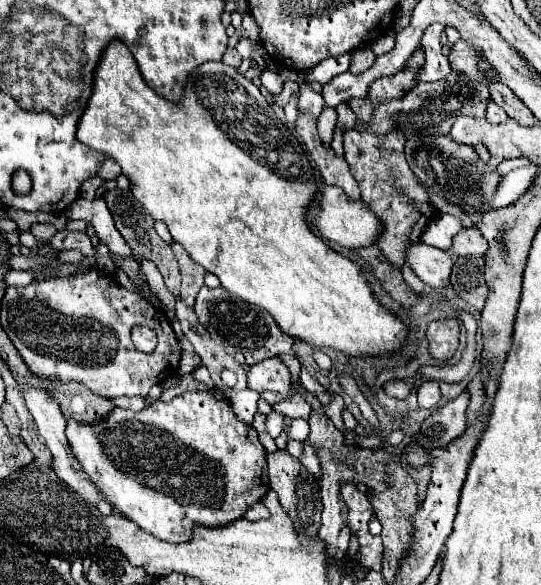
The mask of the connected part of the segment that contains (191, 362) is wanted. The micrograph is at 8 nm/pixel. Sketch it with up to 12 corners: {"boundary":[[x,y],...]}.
{"boundary":[[182,338],[178,374],[192,374],[202,366],[188,338]]}

